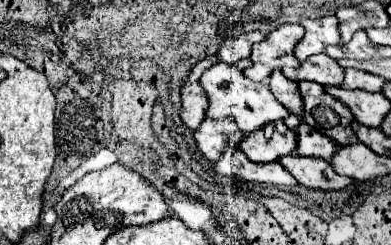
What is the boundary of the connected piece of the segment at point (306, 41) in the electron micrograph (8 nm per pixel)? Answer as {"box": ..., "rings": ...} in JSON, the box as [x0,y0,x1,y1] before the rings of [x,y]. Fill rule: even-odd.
{"box":[295,17,339,63],"rings":[[[321,17],[321,19],[303,19],[301,25],[305,27],[305,37],[295,47],[295,57],[303,63],[307,57],[321,53],[327,45],[339,45],[339,21],[337,17]]]}

